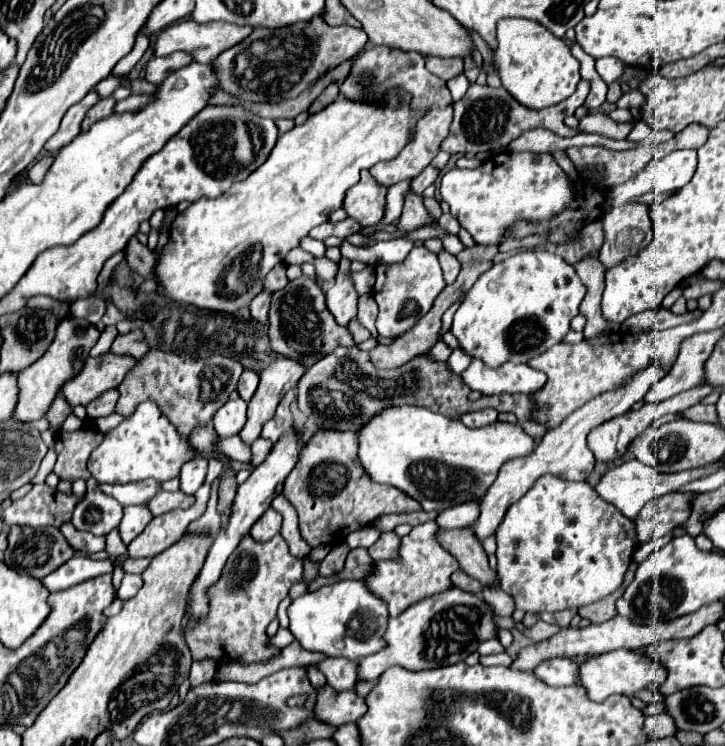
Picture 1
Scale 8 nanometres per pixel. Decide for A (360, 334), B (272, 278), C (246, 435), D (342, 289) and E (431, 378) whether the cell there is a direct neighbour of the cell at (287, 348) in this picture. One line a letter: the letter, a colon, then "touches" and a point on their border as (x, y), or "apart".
A: touches (351, 334)
B: touches (281, 289)
C: touches (292, 359)
D: touches (330, 311)
E: touches (330, 352)

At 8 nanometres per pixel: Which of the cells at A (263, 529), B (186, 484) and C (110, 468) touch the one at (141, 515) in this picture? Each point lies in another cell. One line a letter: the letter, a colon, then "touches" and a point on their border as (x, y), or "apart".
A: apart
B: apart
C: apart

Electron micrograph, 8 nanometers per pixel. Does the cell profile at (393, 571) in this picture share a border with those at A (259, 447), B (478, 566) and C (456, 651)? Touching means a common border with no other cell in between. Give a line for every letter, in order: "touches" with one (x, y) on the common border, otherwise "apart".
A: apart
B: touches (447, 549)
C: touches (420, 600)

